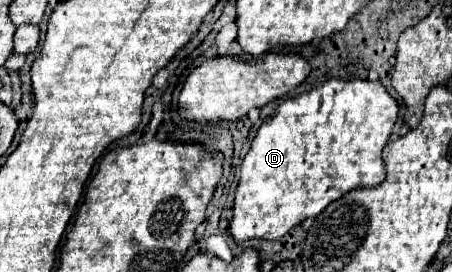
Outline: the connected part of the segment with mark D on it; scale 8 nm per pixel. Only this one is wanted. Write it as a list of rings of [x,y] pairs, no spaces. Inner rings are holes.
[[[330,79],[310,93],[286,99],[282,105],[278,105],[274,117],[264,119],[242,163],[240,183],[236,187],[236,199],[232,207],[234,217],[230,221],[230,235],[234,241],[276,241],[302,221],[320,215],[332,201],[340,199],[348,191],[380,185],[386,177],[382,149],[388,143],[396,119],[398,103],[390,97],[380,81],[368,79]]]

